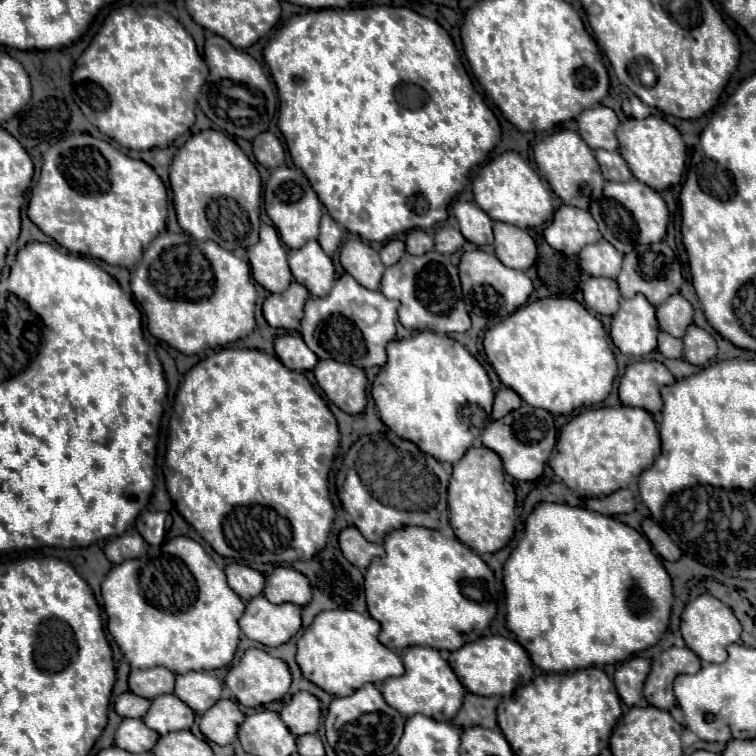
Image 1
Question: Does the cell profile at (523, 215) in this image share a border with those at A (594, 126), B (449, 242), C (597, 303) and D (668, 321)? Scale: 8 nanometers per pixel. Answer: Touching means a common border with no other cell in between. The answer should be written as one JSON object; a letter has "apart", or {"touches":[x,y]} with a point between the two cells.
{"A":"apart","B":"apart","C":"apart","D":"apart"}

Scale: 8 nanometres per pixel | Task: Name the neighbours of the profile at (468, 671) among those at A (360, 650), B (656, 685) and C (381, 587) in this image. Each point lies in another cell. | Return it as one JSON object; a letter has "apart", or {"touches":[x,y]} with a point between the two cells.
{"A":"apart","B":"apart","C":{"touches":[467,643]}}

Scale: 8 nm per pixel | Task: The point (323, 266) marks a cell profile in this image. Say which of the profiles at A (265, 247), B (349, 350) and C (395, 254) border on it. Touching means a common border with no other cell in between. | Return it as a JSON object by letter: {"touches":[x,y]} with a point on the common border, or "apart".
{"A":{"touches":[289,265]},"B":{"touches":[327,294]},"C":"apart"}

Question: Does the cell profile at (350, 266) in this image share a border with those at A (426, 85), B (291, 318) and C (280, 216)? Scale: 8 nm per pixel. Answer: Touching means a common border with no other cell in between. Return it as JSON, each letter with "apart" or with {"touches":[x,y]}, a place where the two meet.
{"A":{"touches":[361,238]},"B":"apart","C":"apart"}

